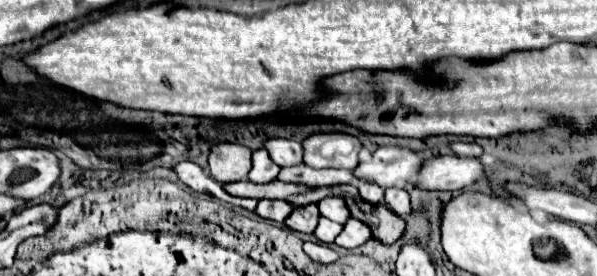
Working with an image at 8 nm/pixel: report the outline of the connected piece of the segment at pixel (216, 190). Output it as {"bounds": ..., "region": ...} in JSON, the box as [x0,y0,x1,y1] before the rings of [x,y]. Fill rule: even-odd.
{"bounds":[175,162,257,210],"region":[[[179,162],[175,166],[175,172],[177,172],[179,180],[185,182],[195,192],[211,194],[217,200],[223,200],[223,202],[229,202],[229,204],[235,204],[235,206],[243,206],[247,210],[255,210],[255,206],[257,206],[257,200],[239,198],[239,196],[231,196],[229,192],[225,192],[225,188],[215,178],[205,174],[203,168],[199,164],[195,164],[195,162]]]}

